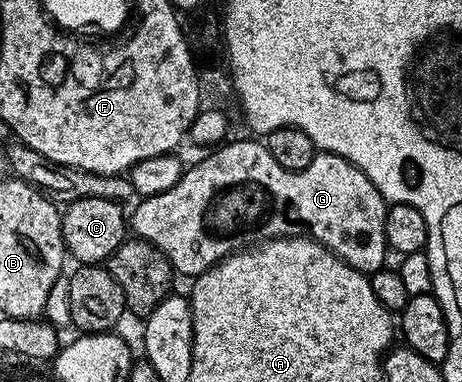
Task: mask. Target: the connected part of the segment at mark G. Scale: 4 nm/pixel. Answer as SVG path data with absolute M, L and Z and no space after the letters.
M231 139L208 153L211 154L201 158L196 165L188 164L181 179L177 179L169 191L142 198L134 206L136 209L129 213L130 232L160 249L171 260L171 268L176 274L184 273L188 279L194 279L240 249L255 247L276 237L300 235L327 246L346 265L360 269L362 273L370 275L384 268L386 261L383 260L389 256L385 233L389 205L377 187L373 187L371 180L353 163L336 153L319 151L305 171L285 171L281 163L273 163L273 155L269 155L262 140Z

